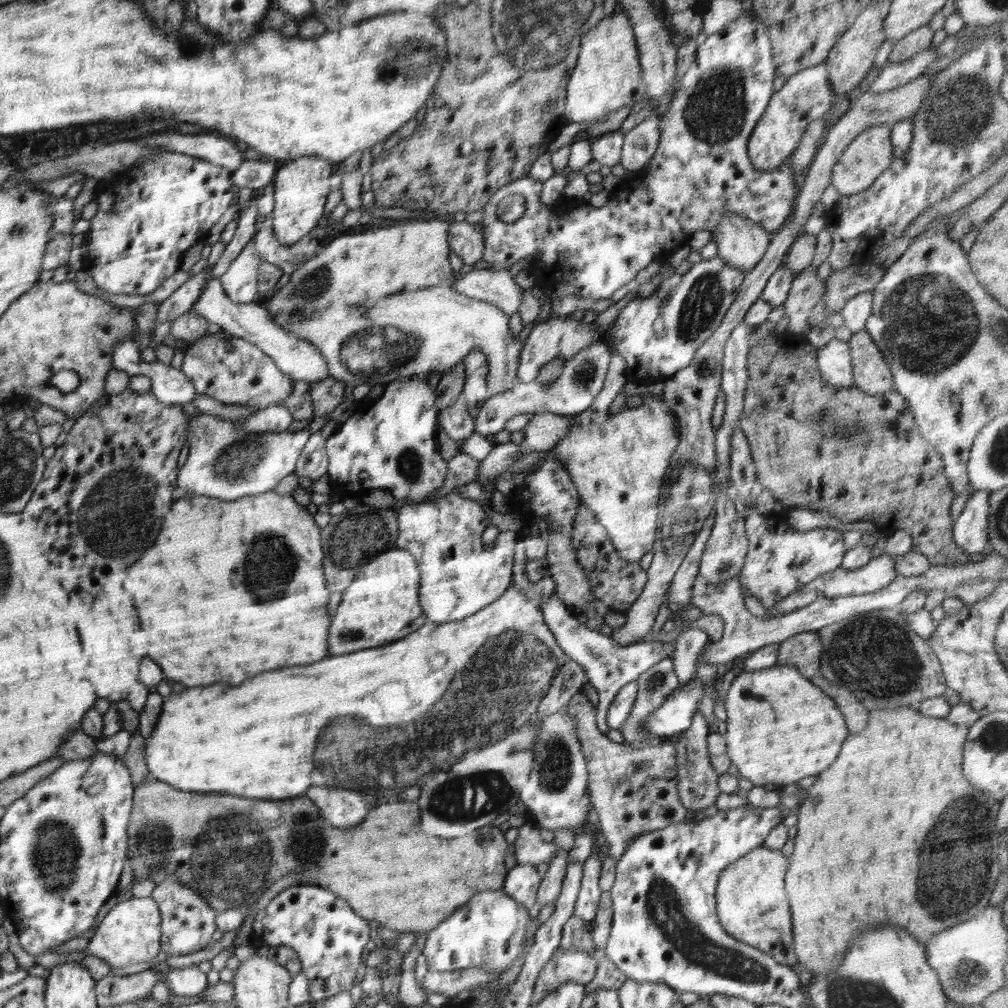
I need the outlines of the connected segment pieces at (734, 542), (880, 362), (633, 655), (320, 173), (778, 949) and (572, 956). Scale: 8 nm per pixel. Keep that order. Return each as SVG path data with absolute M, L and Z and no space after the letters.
M720 489L718 492L714 510L716 510L715 524L701 556L699 574L706 580L706 584L722 586L732 578L739 578L740 570L742 570L746 554L748 554L749 541L745 532L745 519L738 514L734 502L728 497L726 491Z
M866 330L853 333L847 340L854 368L853 386L869 395L894 390L892 372Z
M555 595L546 603L543 603L541 609L546 626L554 635L556 643L563 651L564 657L572 660L584 667L587 682L590 683L599 694L599 703L595 711L596 726L600 732L607 736L610 726L606 722L610 703L614 700L620 687L635 681L643 672L654 666L660 660L673 656L676 637L669 642L664 641L646 641L636 642L631 645L618 645L614 642L612 636L606 636L600 631L590 630L578 623L577 615L572 615L562 602Z
M302 156L296 160L281 162L273 178L274 206L270 214L274 236L280 244L296 244L308 232L318 230L324 214L324 205L331 192L329 178L332 174L332 163L318 156Z
M758 846L748 854L742 856L722 870L716 886L716 908L718 921L728 935L750 947L758 948L766 955L771 955L778 964L789 966L797 963L793 945L793 924L791 908L786 895L785 874L788 870L789 860L780 851L770 850L764 846Z
M559 950L553 961L545 964L533 989L534 1002L540 1003L567 981L585 985L590 983L598 970L598 955L587 954L586 951Z

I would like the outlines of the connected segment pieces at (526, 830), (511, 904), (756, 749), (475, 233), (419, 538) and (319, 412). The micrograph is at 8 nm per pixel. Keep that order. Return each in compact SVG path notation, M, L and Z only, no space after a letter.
M526 822L519 828L514 849L516 849L516 864L538 865L542 862L550 862L556 856L558 845L553 841L542 840L539 829L534 824Z
M503 888L482 892L482 894L474 896L472 900L468 900L464 906L460 907L460 910L452 912L436 928L428 931L428 938L424 942L420 954L426 957L428 971L431 972L463 970L464 968L474 968L475 970L482 968L489 972L492 970L502 972L511 967L524 944L529 940L527 935L529 920L528 908L514 900L512 896L508 896Z
M779 666L759 671L743 672L732 681L724 700L727 732L725 744L731 763L754 785L775 783L781 787L797 783L806 776L824 772L838 756L838 750L848 736L844 718L836 704L807 679L795 666Z
M468 221L451 222L448 227L450 249L462 259L464 265L474 265L484 255L484 236L477 224Z
M457 488L443 498L424 504L406 504L398 516L397 547L407 550L418 564L420 570L420 608L426 614L428 622L434 624L446 624L456 620L465 619L476 612L482 611L513 586L512 563L514 547L516 544L515 526L501 532L493 543L484 544L482 541L483 531L491 524L479 503L460 496Z
M328 377L320 382L310 382L310 396L312 397L313 416L326 418L344 400L344 381Z

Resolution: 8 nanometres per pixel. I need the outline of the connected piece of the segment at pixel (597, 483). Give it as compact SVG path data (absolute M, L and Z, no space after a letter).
M613 354L608 366L603 389L597 394L594 402L574 417L568 433L558 439L550 452L554 452L575 484L582 505L595 513L597 522L607 531L618 554L627 561L640 561L651 551L658 531L659 502L661 487L666 475L670 457L676 448L681 435L678 435L677 417L663 397L644 396L642 403L634 408L622 408L616 414L610 414L610 404L628 382L625 376L625 362L618 354Z

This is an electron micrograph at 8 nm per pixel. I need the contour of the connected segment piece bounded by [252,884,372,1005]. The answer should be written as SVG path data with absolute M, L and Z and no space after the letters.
M292 885L285 888L259 910L252 922L252 934L262 938L269 946L291 946L301 961L301 972L308 978L310 1001L315 1005L322 999L340 992L349 992L356 984L356 971L360 967L364 948L372 945L368 921L356 914L347 900L318 885Z

